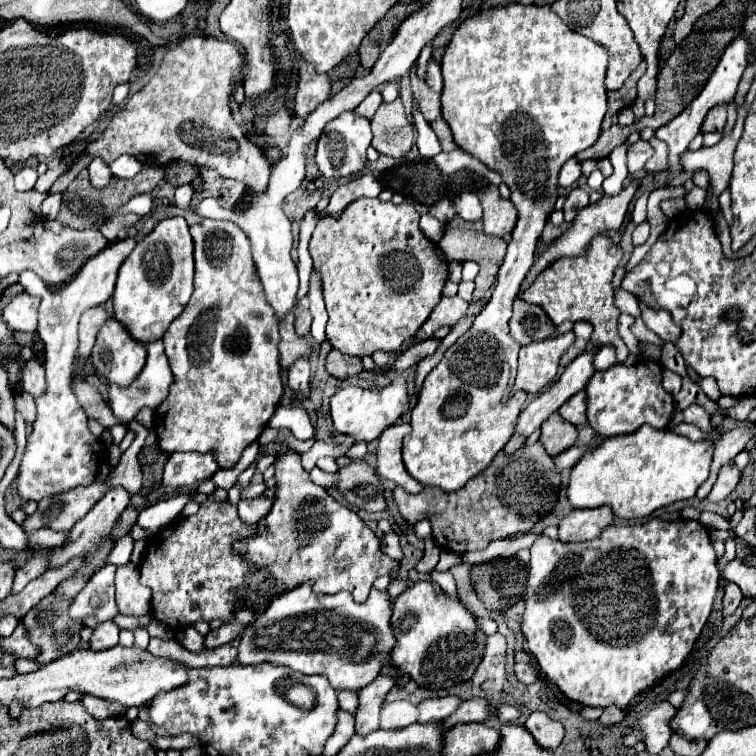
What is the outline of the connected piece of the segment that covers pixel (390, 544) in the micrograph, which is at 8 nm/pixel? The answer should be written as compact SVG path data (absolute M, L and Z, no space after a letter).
M389 533L383 537L383 543L381 543L381 549L387 557L399 561L403 557L403 551L401 551L401 545L399 545L399 537L395 533Z

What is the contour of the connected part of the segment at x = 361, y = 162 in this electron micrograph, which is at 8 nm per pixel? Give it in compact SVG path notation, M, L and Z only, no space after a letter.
M355 111L341 113L337 119L325 125L321 139L317 141L317 167L327 179L341 179L359 173L367 163L367 147L371 145L371 125L369 119L359 117Z

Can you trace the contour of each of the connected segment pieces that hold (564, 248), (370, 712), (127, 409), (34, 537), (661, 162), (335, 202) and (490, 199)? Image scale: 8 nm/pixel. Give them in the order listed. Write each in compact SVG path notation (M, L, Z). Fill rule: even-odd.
M631 183L631 185L625 187L619 195L615 195L615 197L605 197L605 195L603 195L603 199L601 199L599 203L591 203L591 205L583 207L583 209L577 213L577 217L575 217L571 229L567 229L565 233L561 233L561 235L535 259L535 263L533 263L533 267L529 269L529 275L525 277L525 283L521 285L519 291L523 291L525 285L533 283L533 279L537 279L537 275L539 275L549 263L553 263L553 261L557 261L557 259L561 259L561 257L581 257L581 255L585 255L585 251L587 251L587 247L589 247L589 243L591 243L591 239L593 239L595 235L601 235L601 233L607 233L607 231L619 231L621 225L623 225L623 221L625 221L627 207L629 207L629 201L633 199L635 191L637 191L637 183Z
M379 675L379 679L375 679L373 685L367 685L365 689L359 691L359 707L355 711L357 733L365 735L379 727L379 711L391 687L393 687L393 679Z
M153 341L147 345L147 363L143 367L143 371L139 373L139 377L129 385L129 387L117 387L117 385L107 385L107 395L109 395L109 409L113 411L113 415L117 415L119 421L129 423L137 417L137 413L145 407L149 407L151 411L155 411L169 395L169 387L173 385L173 373L167 361L167 355L163 351L163 343L161 341Z
M47 527L39 529L39 531L33 531L33 533L27 533L27 547L35 547L35 545L41 545L41 547L57 547L65 541L65 535L67 531L49 531Z
M655 141L655 155L645 163L647 171L663 171L667 169L667 145L663 141Z
M363 173L361 177L355 177L347 183L343 183L329 199L329 205L325 207L325 215L339 215L351 201L361 197L377 197L381 193L379 181L371 173Z
M489 185L479 193L481 205L483 205L483 231L491 237L505 237L513 231L517 221L517 211L511 201L501 199L495 185Z

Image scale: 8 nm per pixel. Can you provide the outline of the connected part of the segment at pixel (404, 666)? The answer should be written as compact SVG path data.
M429 581L415 583L397 597L391 627L393 635L397 635L391 665L423 689L449 689L467 681L483 657L485 635L475 627L469 609L459 599L437 595Z

